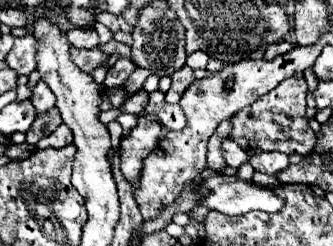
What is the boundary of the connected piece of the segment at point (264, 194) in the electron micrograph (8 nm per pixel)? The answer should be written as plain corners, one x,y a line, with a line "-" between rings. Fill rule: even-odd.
217,174
201,182
209,190
209,196
201,202
209,210
219,210
223,214
245,214
251,210
279,212
285,206
285,200
279,198
273,190
261,188
251,180
241,180
237,176

